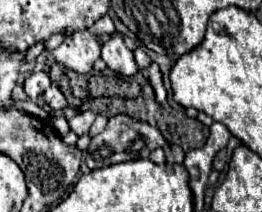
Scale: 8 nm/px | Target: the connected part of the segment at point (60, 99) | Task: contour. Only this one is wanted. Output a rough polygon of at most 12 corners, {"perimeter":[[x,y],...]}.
{"perimeter":[[57,83],[43,93],[53,111],[63,111],[67,99]]}

